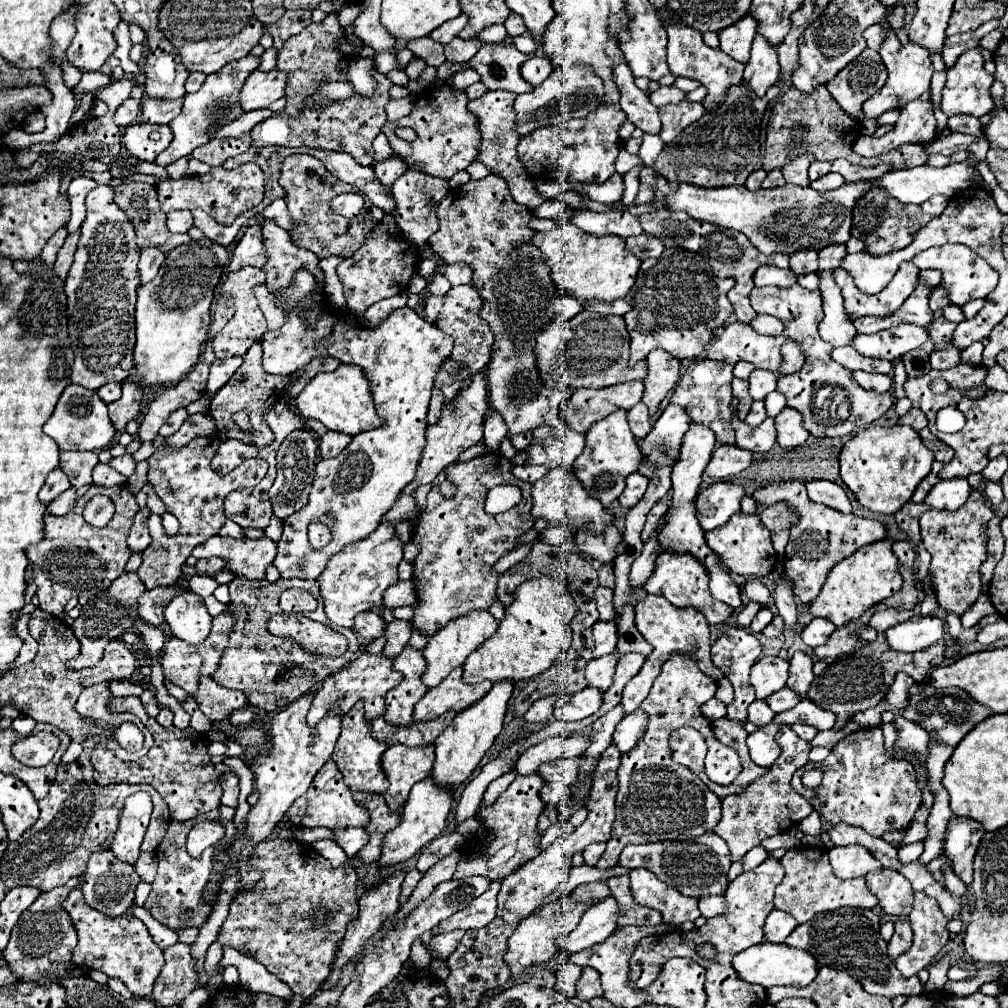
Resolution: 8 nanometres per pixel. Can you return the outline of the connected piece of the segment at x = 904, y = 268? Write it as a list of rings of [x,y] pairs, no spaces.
[[[904,262],[898,268],[892,282],[882,292],[872,294],[872,296],[860,292],[854,286],[852,276],[848,272],[844,272],[842,268],[834,270],[834,280],[842,288],[844,306],[848,308],[848,312],[852,312],[852,310],[858,312],[858,318],[860,316],[888,316],[896,308],[900,308],[904,304],[904,300],[912,294],[918,272],[920,270],[912,262]]]

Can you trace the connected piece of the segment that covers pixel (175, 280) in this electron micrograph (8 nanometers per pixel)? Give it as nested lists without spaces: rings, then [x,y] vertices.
[[[200,238],[176,246],[154,280],[142,284],[136,304],[136,348],[134,348],[134,380],[144,386],[174,384],[196,364],[200,348],[210,328],[210,304],[214,290],[228,266],[224,246]]]

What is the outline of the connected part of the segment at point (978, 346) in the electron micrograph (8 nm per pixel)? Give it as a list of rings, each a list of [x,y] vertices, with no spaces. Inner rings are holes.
[[[974,342],[964,352],[960,352],[960,358],[964,364],[982,364],[982,350],[984,350],[982,342]]]

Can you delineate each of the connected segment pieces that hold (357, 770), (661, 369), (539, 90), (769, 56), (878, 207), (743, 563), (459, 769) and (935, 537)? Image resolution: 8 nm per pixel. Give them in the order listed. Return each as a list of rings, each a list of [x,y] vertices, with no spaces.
[[[356,704],[348,714],[344,714],[342,718],[342,732],[340,738],[336,742],[332,760],[336,760],[344,782],[348,784],[348,788],[352,792],[362,790],[362,792],[372,792],[372,794],[384,794],[388,788],[388,780],[384,780],[384,772],[380,772],[380,760],[382,754],[388,746],[386,744],[378,744],[372,738],[372,730],[368,726],[368,722],[364,720],[364,706]]]
[[[652,350],[646,358],[648,374],[644,378],[644,398],[642,402],[648,406],[650,416],[658,410],[660,402],[666,398],[666,394],[676,386],[680,378],[680,362],[664,350]]]
[[[572,66],[572,68],[554,68],[550,76],[536,86],[528,94],[520,94],[514,102],[516,112],[516,126],[514,132],[522,138],[532,134],[538,128],[560,124],[566,118],[584,118],[586,112],[594,110],[604,96],[604,86],[600,84],[600,78],[594,72],[588,72],[584,66]]]
[[[756,34],[752,44],[752,56],[744,70],[744,82],[756,96],[764,96],[766,90],[778,82],[778,78],[778,54],[760,34]]]
[[[872,188],[872,192],[868,192],[868,196],[864,196],[864,200],[860,200],[860,204],[856,204],[854,222],[852,222],[852,236],[864,240],[866,250],[870,254],[888,254],[894,250],[902,250],[914,240],[914,234],[924,224],[928,224],[932,218],[940,216],[940,212],[946,206],[948,206],[946,196],[932,196],[924,204],[914,206],[914,204],[898,204],[898,200],[884,196],[884,192],[880,192],[880,188]]]
[[[758,504],[754,514],[736,512],[736,516],[732,516],[732,520],[728,520],[728,524],[706,532],[706,544],[712,548],[714,554],[718,554],[720,562],[724,564],[724,568],[728,572],[734,572],[740,576],[764,578],[768,572],[774,570],[776,552],[770,542],[770,532],[760,520],[760,512],[764,512],[764,508],[766,508],[764,504]]]
[[[508,682],[494,684],[492,690],[484,696],[484,700],[480,700],[480,704],[468,708],[466,712],[460,712],[454,718],[452,726],[448,726],[444,730],[444,734],[440,734],[440,740],[436,740],[436,744],[434,744],[436,762],[434,762],[434,770],[432,770],[432,778],[440,788],[448,788],[454,792],[476,770],[482,756],[486,754],[486,750],[492,746],[494,738],[502,730],[510,696],[512,696],[512,684],[508,684]]]
[[[972,490],[968,502],[954,512],[930,508],[920,516],[920,532],[926,550],[932,554],[932,582],[938,604],[952,614],[962,616],[980,596],[982,582],[978,568],[986,560],[986,524],[994,516],[980,490]]]

